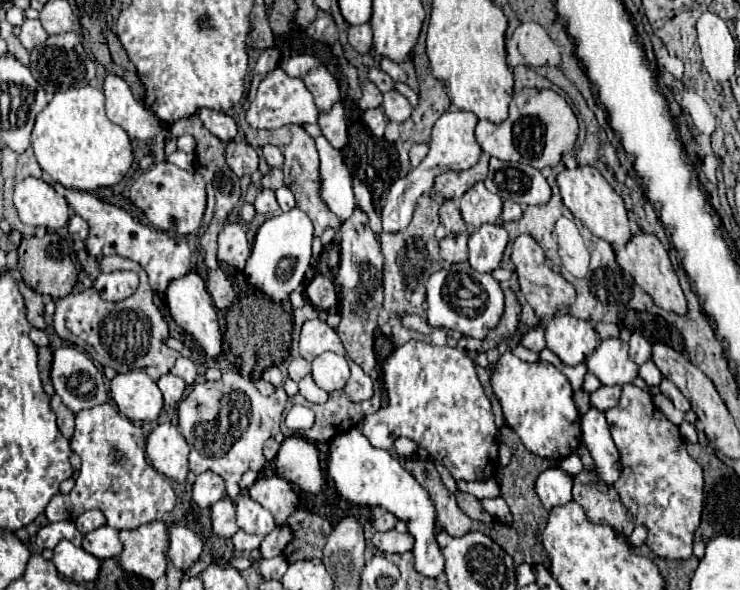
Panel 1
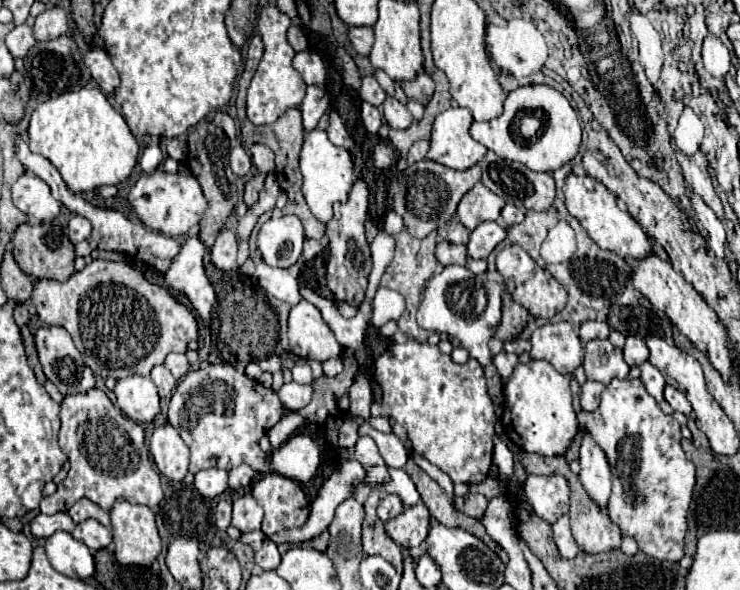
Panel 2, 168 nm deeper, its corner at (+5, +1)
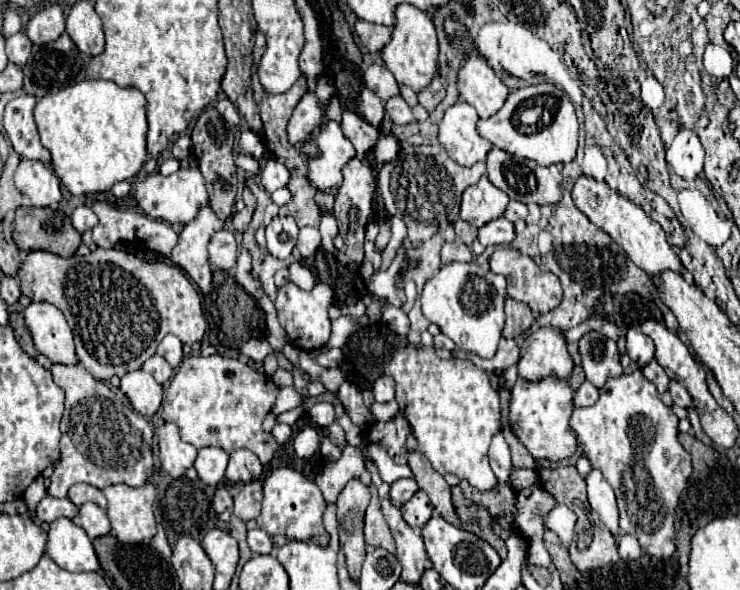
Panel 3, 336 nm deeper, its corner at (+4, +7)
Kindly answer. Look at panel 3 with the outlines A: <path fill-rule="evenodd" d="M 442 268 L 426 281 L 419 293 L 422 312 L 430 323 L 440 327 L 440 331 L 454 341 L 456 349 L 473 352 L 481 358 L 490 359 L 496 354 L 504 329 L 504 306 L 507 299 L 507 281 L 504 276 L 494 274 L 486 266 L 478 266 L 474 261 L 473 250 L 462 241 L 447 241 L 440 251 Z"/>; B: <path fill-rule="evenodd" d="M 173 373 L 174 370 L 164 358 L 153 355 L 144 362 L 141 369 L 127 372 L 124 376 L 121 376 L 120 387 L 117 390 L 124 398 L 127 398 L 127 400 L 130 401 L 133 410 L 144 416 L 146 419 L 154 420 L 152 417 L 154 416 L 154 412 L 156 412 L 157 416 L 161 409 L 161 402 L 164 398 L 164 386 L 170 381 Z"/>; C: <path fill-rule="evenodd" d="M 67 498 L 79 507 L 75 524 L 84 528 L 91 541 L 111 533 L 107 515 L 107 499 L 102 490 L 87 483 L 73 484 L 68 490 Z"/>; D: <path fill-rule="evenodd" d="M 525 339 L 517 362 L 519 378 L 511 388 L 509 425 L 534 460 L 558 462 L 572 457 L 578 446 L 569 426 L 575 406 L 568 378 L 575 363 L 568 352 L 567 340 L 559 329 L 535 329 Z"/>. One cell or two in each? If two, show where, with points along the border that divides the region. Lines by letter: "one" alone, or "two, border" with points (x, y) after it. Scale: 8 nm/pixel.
A: two, border (473, 260), (451, 261), (442, 265)
B: two, border (140, 369), (148, 372), (163, 386)
C: two, border (78, 506), (86, 501), (92, 501), (106, 510)
D: two, border (519, 377), (530, 381), (538, 381), (543, 377), (567, 379)

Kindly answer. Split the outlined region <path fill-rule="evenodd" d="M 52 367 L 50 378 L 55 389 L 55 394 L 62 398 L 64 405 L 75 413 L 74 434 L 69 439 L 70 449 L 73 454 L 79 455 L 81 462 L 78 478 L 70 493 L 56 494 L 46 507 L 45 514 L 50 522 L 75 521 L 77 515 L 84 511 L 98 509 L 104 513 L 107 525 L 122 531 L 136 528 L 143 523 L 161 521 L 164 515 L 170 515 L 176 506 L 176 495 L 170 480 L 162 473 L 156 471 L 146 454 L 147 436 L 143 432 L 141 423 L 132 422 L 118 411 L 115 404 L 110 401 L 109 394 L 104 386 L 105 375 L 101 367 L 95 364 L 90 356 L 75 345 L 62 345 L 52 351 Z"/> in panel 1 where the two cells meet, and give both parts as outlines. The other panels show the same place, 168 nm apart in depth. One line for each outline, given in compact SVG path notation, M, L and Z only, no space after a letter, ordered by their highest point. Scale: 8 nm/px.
M62 345L52 351L52 367L50 378L55 389L55 394L62 398L64 405L76 413L82 409L89 409L96 404L105 403L110 400L109 394L104 386L105 375L101 367L95 364L90 356L75 345Z
M112 401L96 404L89 409L82 409L74 416L74 434L69 439L70 449L73 454L79 455L81 462L78 478L70 493L56 494L46 507L45 514L50 522L75 521L77 515L84 511L98 509L104 513L107 525L122 531L136 528L143 523L161 521L166 519L164 515L170 515L176 506L176 495L170 480L162 473L156 471L146 454L147 436L143 432L141 423L132 422L118 411Z

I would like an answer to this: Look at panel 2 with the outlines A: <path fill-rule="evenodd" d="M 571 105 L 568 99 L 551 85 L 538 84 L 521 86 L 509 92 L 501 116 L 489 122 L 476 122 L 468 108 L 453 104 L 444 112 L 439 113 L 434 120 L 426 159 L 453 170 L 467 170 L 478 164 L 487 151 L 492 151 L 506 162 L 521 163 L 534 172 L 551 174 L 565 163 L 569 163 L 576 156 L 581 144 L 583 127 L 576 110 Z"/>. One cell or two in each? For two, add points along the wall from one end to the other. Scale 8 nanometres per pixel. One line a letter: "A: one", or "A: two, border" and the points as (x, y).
A: two, border (473, 120), (469, 127), (470, 135), (488, 150)

